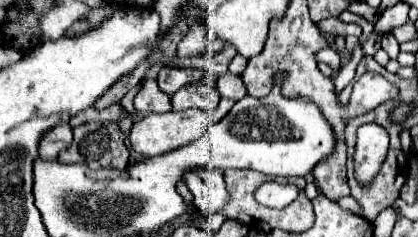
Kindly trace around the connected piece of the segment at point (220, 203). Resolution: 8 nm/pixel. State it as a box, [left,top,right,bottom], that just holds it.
[185,170,229,216]

